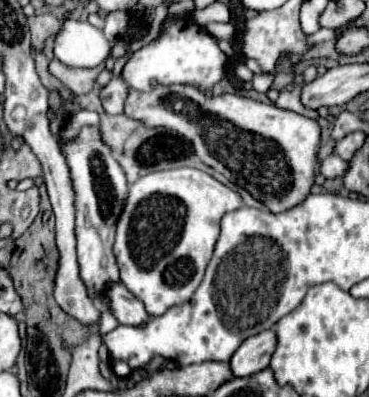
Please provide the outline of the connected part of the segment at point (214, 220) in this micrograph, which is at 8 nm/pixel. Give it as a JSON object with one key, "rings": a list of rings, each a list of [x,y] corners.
{"rings":[[[191,167],[155,171],[131,185],[117,221],[113,253],[121,283],[145,305],[149,315],[163,315],[169,307],[191,299],[213,255],[221,217],[241,205],[235,191]]]}

